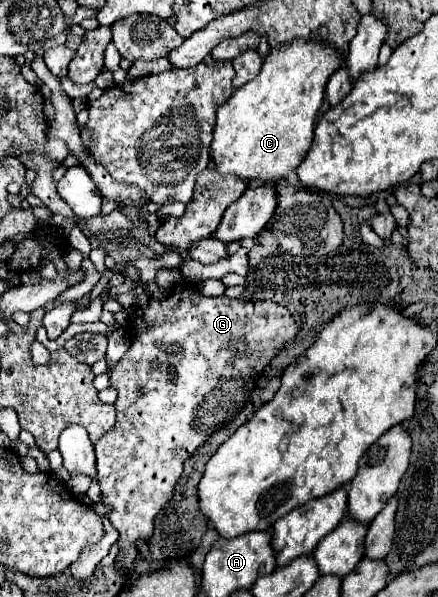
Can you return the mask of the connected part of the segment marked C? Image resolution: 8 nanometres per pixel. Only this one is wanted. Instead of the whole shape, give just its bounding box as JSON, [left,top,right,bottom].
[212,41,340,183]

